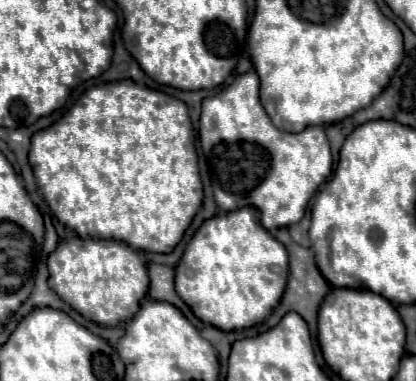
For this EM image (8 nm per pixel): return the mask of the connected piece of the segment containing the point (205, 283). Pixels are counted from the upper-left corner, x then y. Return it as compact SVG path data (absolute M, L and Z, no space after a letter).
M254 206L208 218L176 264L176 292L206 324L240 330L262 322L280 302L288 278L288 252L262 224Z

